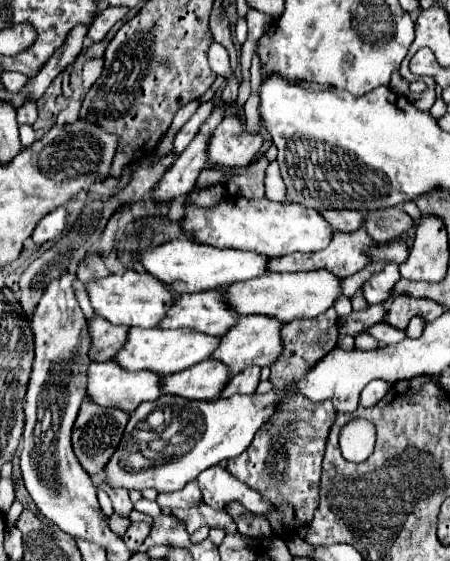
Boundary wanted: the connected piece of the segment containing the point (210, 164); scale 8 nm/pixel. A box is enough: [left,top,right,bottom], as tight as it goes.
[207,110,263,168]

